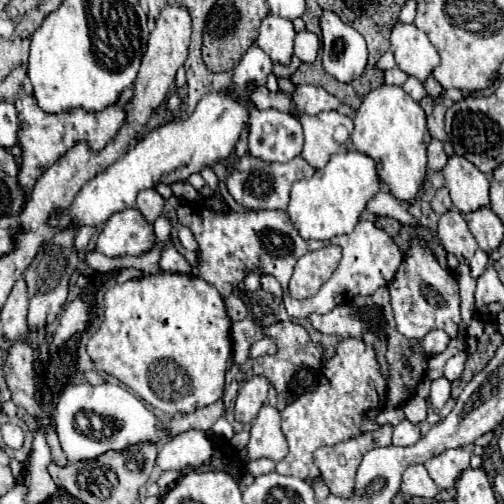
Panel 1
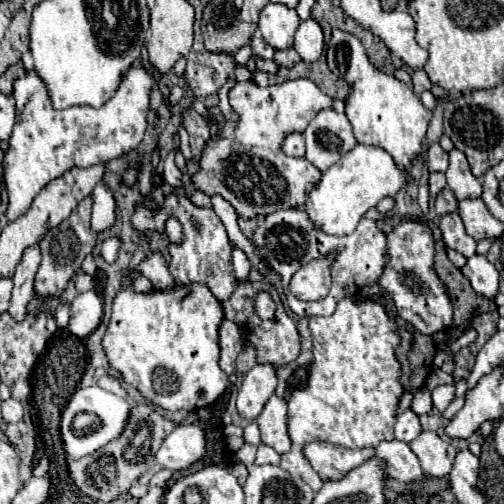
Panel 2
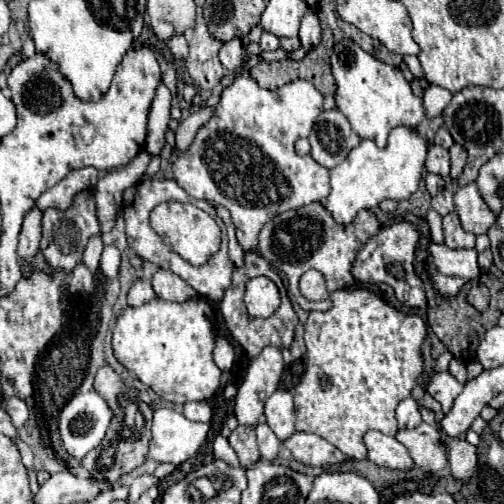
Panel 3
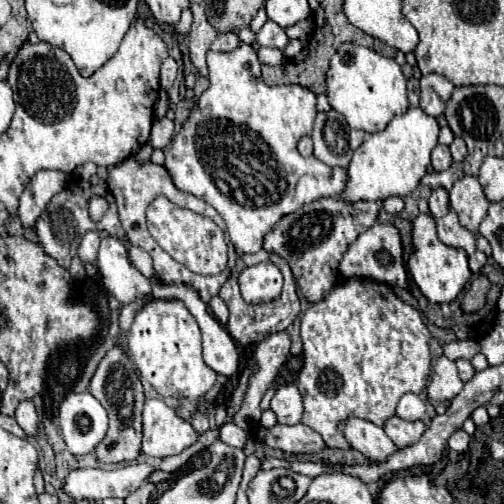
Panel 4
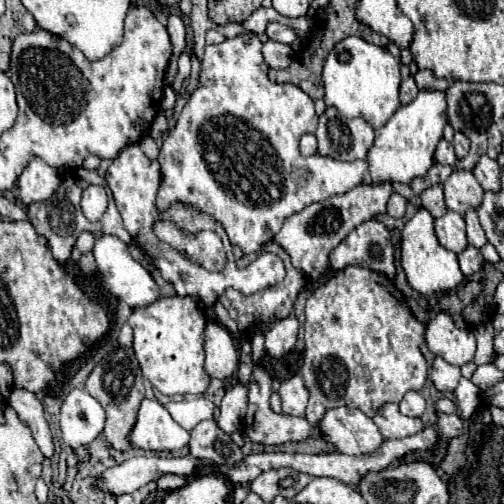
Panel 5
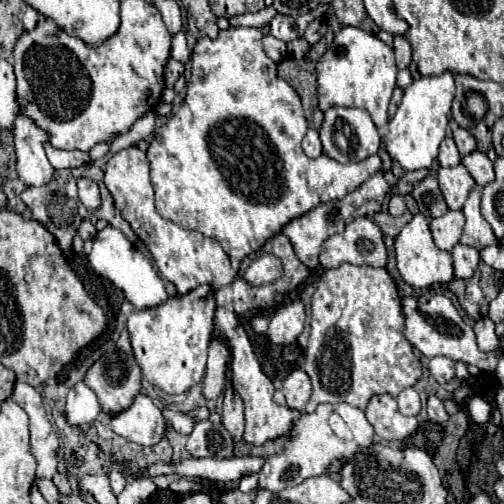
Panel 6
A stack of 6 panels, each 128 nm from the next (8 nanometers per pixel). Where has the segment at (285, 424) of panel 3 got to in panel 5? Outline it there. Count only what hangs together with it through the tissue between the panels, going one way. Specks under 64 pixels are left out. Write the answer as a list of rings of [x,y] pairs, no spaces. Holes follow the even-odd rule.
[[[294,374],[292,378],[284,380],[280,390],[282,398],[282,412],[290,416],[304,416],[306,402],[308,402],[308,388],[304,386],[304,378],[300,374]]]

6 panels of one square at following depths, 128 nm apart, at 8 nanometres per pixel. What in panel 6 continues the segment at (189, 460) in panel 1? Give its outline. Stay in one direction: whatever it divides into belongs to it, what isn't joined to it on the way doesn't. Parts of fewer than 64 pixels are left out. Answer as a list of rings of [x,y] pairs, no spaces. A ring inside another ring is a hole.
[[[138,394],[134,402],[122,412],[108,416],[106,426],[112,432],[142,446],[154,446],[166,430],[162,412],[144,394]]]

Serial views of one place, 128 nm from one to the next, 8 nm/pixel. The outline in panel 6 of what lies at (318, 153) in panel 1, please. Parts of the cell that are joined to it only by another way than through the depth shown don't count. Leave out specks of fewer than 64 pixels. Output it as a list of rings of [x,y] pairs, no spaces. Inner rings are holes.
[[[330,108],[324,114],[320,140],[324,146],[324,154],[340,164],[366,160],[368,156],[376,154],[378,146],[380,146],[380,134],[378,134],[368,110],[364,110],[364,108]],[[338,134],[342,134],[342,136],[338,136]]]

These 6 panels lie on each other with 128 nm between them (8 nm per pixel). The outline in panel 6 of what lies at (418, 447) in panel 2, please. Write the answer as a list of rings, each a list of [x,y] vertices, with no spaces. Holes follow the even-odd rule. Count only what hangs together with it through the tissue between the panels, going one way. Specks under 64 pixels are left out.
[[[390,394],[372,396],[364,412],[368,422],[374,426],[378,440],[386,440],[386,442],[404,440],[418,428],[416,418],[402,416],[398,412],[396,398],[392,398]]]

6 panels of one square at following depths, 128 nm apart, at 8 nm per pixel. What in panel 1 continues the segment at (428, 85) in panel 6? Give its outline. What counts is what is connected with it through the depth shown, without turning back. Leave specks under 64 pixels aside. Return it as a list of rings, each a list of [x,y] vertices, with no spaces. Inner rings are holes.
[[[358,150],[336,154],[324,168],[316,170],[312,178],[304,178],[292,184],[290,204],[286,212],[296,224],[300,236],[304,236],[306,240],[330,240],[354,230],[362,210],[378,194],[380,184],[382,180],[378,176],[374,158]]]

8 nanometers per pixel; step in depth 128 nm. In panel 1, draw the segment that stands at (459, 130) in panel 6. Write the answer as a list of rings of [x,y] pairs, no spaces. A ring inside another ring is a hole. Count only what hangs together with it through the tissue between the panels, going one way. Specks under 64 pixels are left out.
[[[450,156],[448,164],[442,170],[446,178],[446,188],[454,206],[462,212],[474,212],[476,208],[488,206],[488,178],[464,156]]]

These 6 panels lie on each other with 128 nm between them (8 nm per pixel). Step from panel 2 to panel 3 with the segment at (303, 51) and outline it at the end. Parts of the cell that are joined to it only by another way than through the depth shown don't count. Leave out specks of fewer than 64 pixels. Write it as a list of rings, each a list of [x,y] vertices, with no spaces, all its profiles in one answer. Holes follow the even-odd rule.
[[[312,8],[304,14],[298,36],[300,36],[300,44],[306,48],[306,52],[310,52],[320,42],[320,24],[318,24],[318,16]]]

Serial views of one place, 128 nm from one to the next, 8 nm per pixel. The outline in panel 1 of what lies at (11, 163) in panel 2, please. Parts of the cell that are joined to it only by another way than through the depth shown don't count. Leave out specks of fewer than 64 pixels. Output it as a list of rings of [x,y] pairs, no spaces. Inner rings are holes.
[[[34,94],[22,96],[20,112],[18,112],[18,120],[20,120],[18,146],[22,150],[22,156],[18,160],[18,184],[22,188],[32,188],[32,184],[44,174],[44,170],[48,170],[56,160],[60,160],[60,156],[64,156],[64,152],[68,152],[72,146],[80,142],[86,142],[94,152],[104,150],[116,138],[120,128],[126,124],[128,102],[130,98],[122,102],[114,102],[108,108],[92,114],[86,114],[86,110],[80,110],[80,108],[58,112],[58,114],[46,114],[38,108]]]

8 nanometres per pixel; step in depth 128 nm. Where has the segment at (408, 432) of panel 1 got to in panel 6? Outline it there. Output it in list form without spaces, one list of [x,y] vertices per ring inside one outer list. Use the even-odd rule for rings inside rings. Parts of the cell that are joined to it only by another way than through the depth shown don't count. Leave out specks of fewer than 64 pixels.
[[[404,388],[396,400],[398,400],[398,408],[404,416],[416,416],[420,412],[420,398],[414,388]]]

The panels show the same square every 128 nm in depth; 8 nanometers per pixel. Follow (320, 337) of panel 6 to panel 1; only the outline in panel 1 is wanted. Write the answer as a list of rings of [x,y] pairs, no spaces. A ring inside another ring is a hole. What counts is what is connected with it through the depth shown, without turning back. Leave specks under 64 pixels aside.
[[[350,302],[338,304],[330,314],[312,314],[312,326],[322,334],[340,334],[344,340],[338,342],[334,356],[326,358],[322,364],[322,374],[316,390],[298,396],[292,404],[282,410],[282,432],[288,440],[290,452],[284,460],[276,464],[276,472],[298,476],[302,480],[311,480],[316,500],[324,500],[330,491],[320,473],[314,476],[316,466],[312,464],[312,454],[320,446],[332,446],[346,442],[350,438],[374,432],[380,428],[376,416],[386,406],[386,378],[376,362],[376,348],[362,342],[362,334],[370,330],[370,322],[358,318]]]

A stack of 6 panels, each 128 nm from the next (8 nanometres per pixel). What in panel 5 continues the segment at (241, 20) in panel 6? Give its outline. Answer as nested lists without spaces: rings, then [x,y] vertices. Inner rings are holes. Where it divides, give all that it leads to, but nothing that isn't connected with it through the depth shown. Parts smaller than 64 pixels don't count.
[[[258,8],[248,20],[242,22],[242,28],[246,32],[256,32],[258,36],[262,36],[266,32],[266,26],[268,22],[282,22],[284,18],[274,10],[274,8]]]

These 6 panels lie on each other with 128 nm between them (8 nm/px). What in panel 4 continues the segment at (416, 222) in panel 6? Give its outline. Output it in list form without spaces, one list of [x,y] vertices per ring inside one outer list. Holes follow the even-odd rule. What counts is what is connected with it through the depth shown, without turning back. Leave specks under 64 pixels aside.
[[[420,214],[412,222],[412,246],[414,246],[414,250],[408,258],[408,270],[412,274],[412,280],[420,288],[420,292],[430,302],[436,302],[436,304],[452,302],[462,292],[462,288],[466,286],[466,282],[470,278],[466,252],[458,250],[458,248],[450,248],[438,240],[436,220],[432,214]]]

